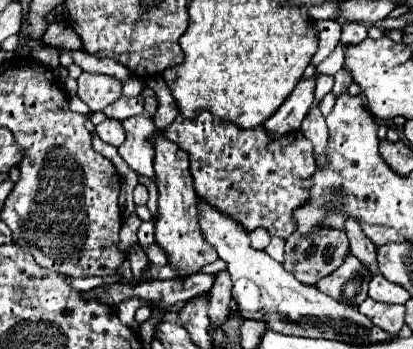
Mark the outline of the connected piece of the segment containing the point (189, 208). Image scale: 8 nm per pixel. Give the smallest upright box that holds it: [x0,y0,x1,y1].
[153,130,219,276]

